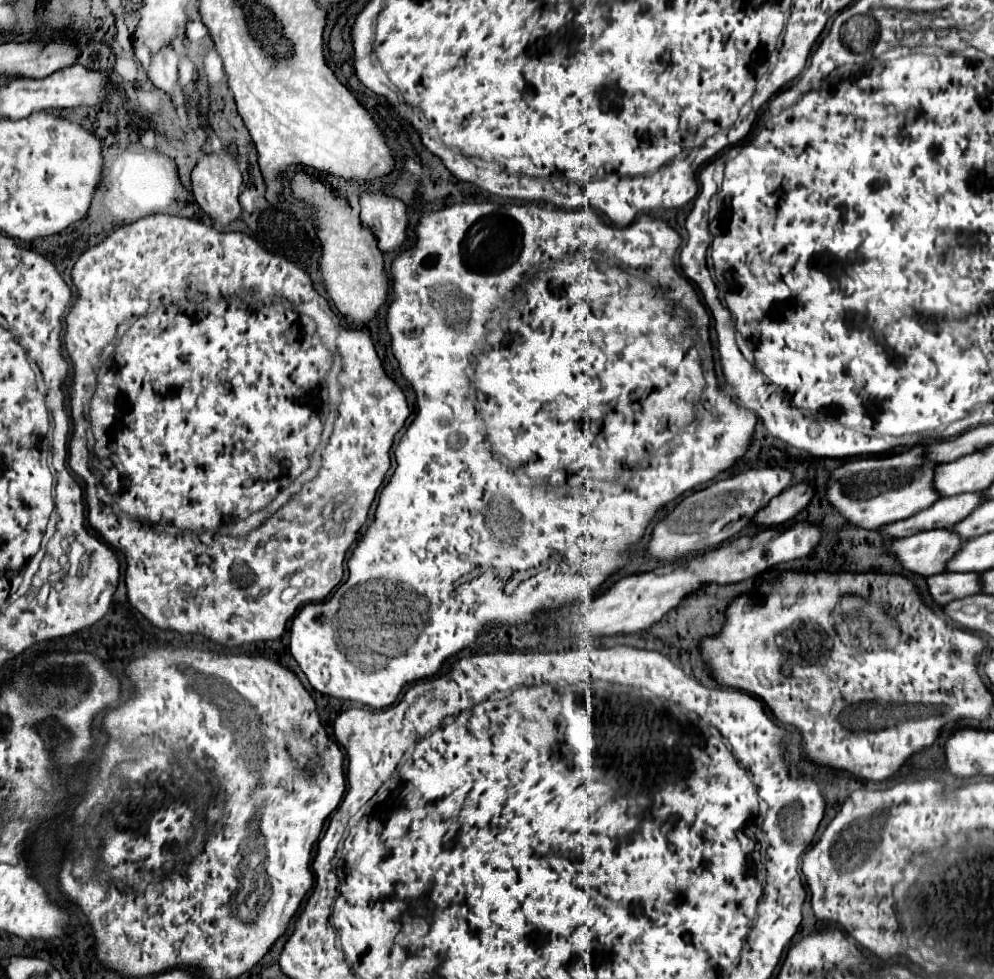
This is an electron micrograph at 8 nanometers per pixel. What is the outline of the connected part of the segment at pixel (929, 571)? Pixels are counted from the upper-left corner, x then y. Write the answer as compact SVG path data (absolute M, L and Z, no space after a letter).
M942 528L894 540L890 552L900 558L906 570L922 576L934 576L946 570L948 556L954 556L962 544L964 540L960 536Z

